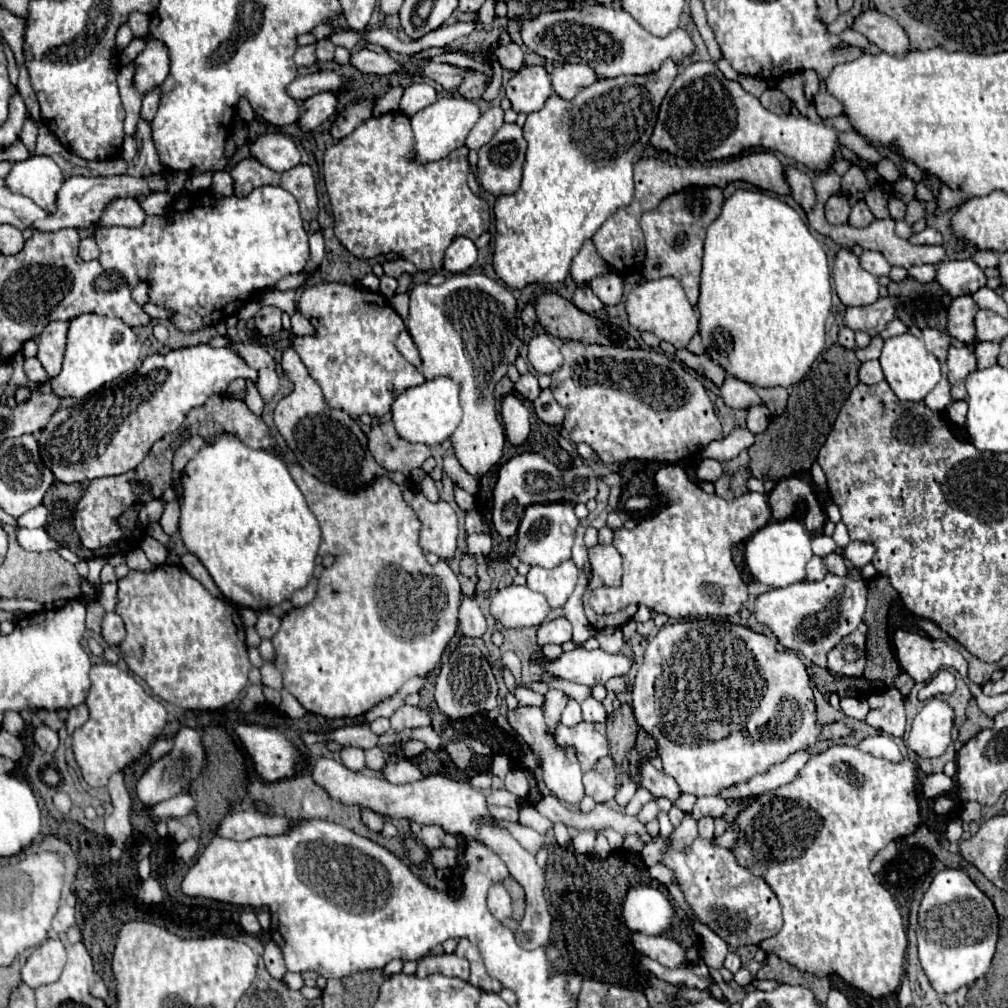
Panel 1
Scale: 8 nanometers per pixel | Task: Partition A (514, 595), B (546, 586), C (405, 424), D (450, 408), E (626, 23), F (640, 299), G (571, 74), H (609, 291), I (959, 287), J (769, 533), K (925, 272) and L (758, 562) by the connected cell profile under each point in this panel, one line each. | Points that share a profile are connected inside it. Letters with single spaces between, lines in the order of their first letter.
A
B
C D
E
F
G
H
I
J L
K

